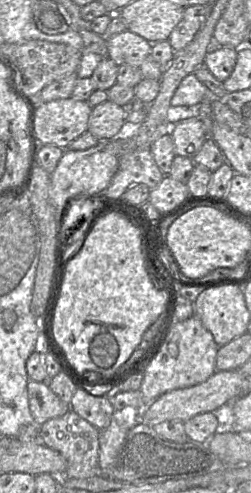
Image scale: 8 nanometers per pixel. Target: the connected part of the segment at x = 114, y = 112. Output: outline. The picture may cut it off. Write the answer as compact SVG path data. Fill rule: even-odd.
M110 100L93 107L87 130L100 141L118 137L127 130L123 107Z

